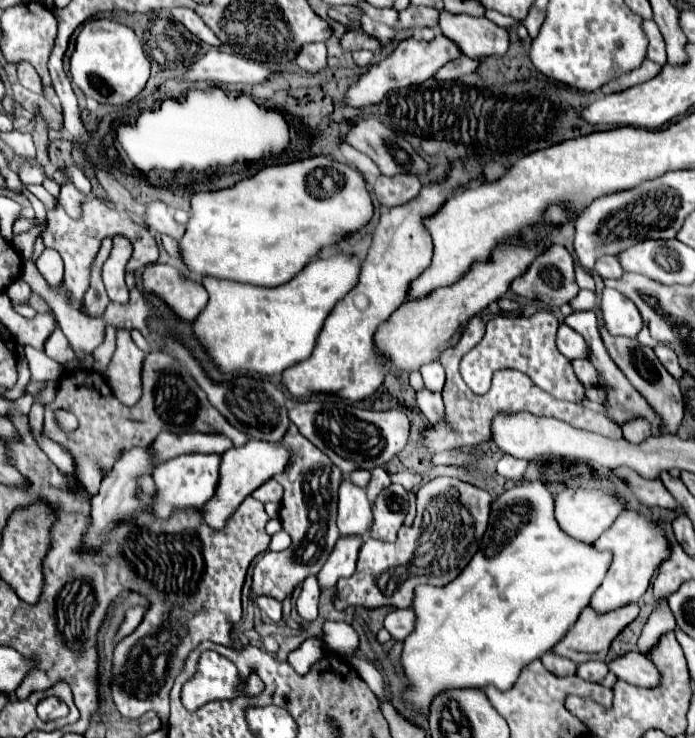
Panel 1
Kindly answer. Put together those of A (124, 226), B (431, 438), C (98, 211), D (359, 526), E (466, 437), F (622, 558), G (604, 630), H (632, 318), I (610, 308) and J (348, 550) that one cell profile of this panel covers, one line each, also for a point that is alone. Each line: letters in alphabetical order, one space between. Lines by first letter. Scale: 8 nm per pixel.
A C
B E
D
F
G
H I
J

